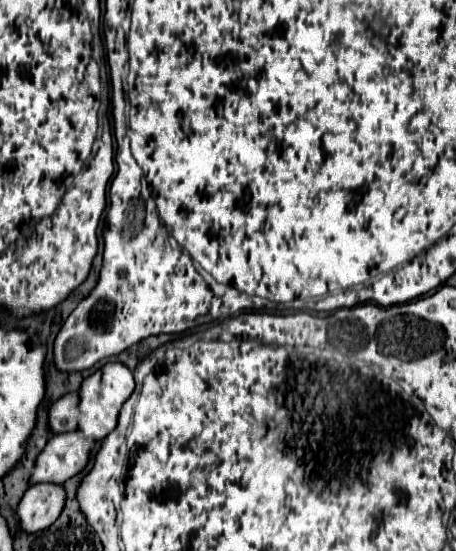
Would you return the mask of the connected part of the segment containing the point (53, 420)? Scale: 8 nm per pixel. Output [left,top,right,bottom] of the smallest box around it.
[48,391,78,433]

